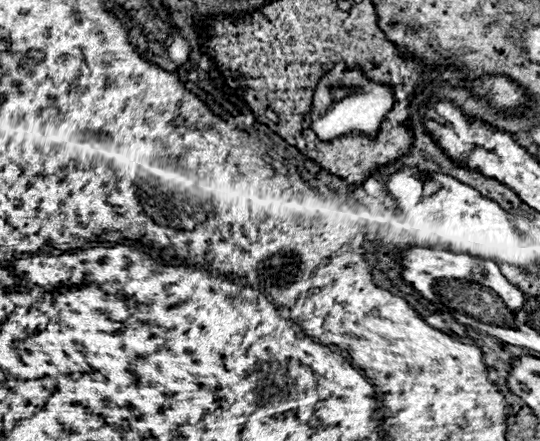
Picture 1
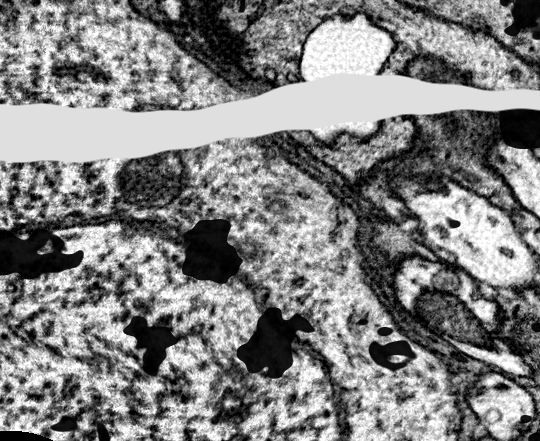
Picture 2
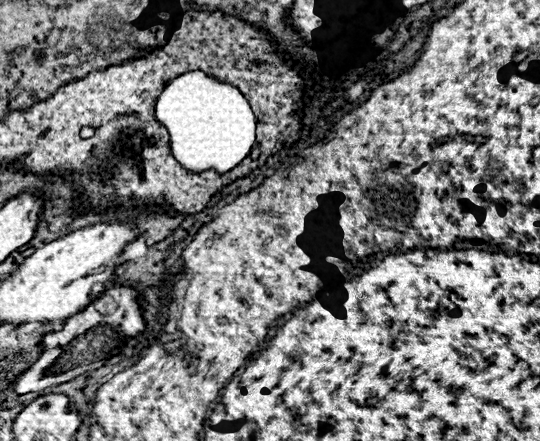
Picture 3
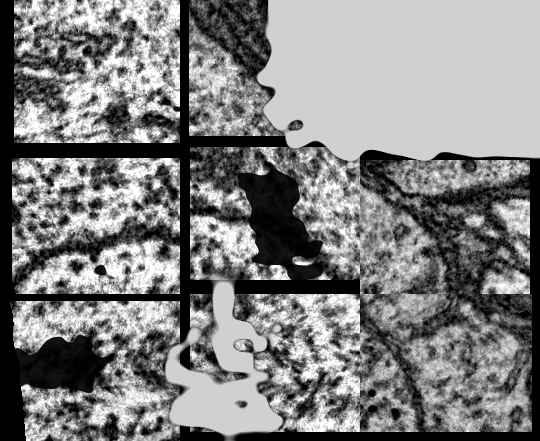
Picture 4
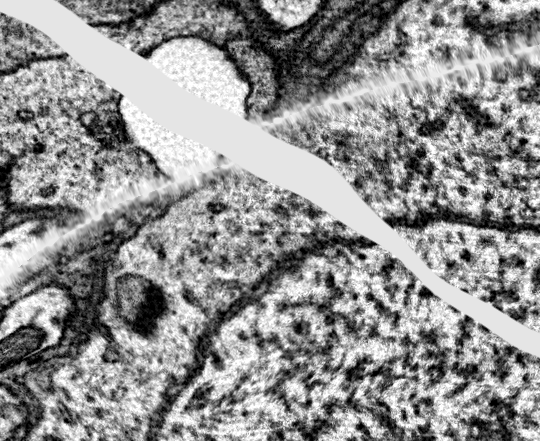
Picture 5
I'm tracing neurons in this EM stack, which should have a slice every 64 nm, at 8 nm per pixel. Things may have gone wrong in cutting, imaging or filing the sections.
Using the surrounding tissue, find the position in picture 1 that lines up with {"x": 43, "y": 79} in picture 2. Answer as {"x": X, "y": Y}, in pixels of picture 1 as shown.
{"x": 59, "y": 150}

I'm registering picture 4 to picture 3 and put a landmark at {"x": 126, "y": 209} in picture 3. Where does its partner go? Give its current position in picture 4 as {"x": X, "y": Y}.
{"x": 475, "y": 180}

